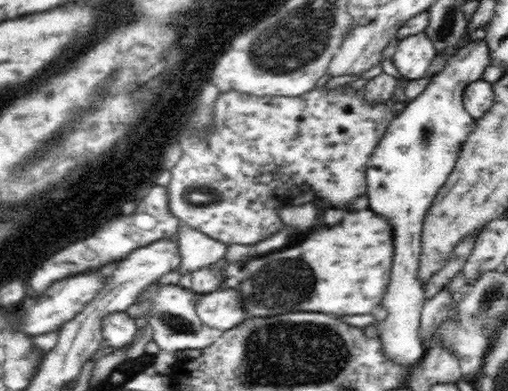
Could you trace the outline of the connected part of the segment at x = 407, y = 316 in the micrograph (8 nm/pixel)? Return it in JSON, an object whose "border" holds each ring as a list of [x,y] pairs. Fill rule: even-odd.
{"border":[[[485,37],[477,42],[468,41],[457,50],[444,69],[432,77],[426,89],[390,122],[366,169],[369,209],[386,217],[394,233],[391,280],[382,301],[387,317],[380,322],[378,333],[386,358],[404,366],[413,367],[425,353],[420,344],[419,325],[427,298],[424,285],[417,279],[417,265],[426,213],[477,123],[464,107],[463,89],[482,78],[488,65],[490,48]]]}

